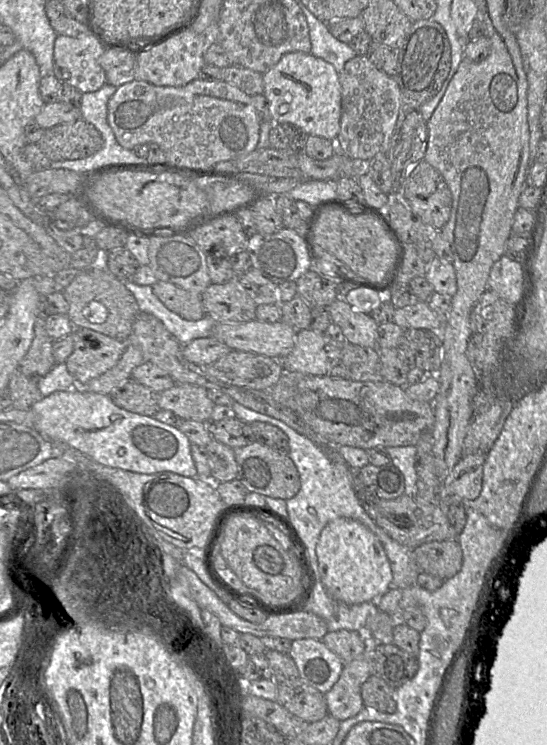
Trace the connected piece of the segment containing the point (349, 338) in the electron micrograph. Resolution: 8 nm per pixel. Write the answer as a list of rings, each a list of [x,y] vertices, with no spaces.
[[[335,300],[328,307],[331,322],[338,325],[346,343],[377,347],[378,324],[370,314],[362,313],[344,300]]]

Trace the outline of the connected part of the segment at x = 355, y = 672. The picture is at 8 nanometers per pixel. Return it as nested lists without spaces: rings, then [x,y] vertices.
[[[370,650],[369,655],[364,655],[352,661],[345,662],[338,680],[332,686],[332,688],[324,694],[328,708],[328,713],[331,714],[333,717],[337,718],[339,721],[343,721],[347,718],[355,716],[364,707],[361,696],[361,686],[365,681],[365,679],[372,673],[373,669],[372,669],[372,661],[370,658]]]

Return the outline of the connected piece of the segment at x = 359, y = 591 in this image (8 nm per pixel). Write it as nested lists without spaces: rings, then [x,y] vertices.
[[[336,518],[322,529],[316,544],[322,584],[334,599],[346,604],[377,600],[392,586],[392,571],[386,551],[378,537],[363,523]]]

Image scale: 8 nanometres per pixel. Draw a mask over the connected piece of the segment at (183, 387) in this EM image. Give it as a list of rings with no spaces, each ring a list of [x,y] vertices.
[[[175,384],[159,393],[160,410],[168,410],[182,420],[208,423],[214,403],[208,397],[207,389],[197,385]]]

